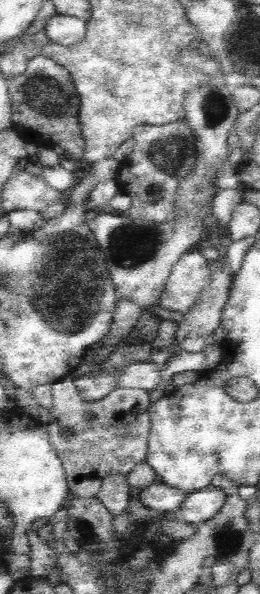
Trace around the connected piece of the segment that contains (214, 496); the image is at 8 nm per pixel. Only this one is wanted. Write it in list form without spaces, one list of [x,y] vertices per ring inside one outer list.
[[[211,483],[201,490],[186,495],[181,506],[175,509],[175,514],[168,519],[187,522],[194,526],[200,525],[221,510],[227,497],[227,493]]]

